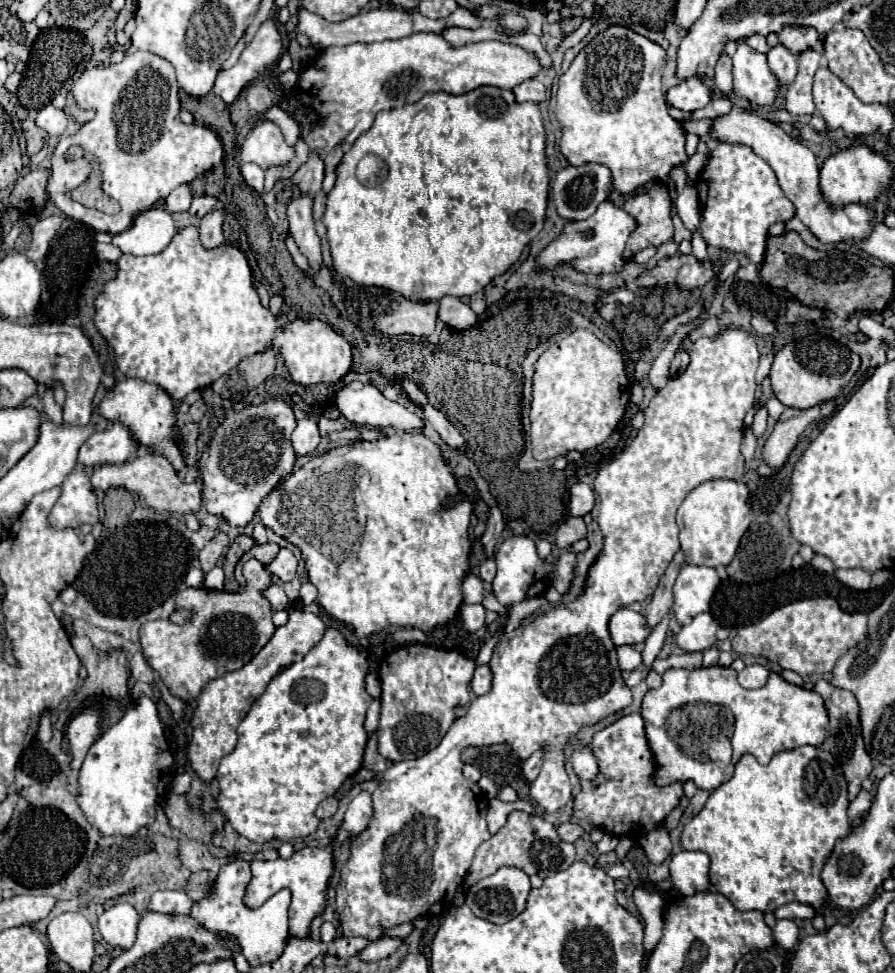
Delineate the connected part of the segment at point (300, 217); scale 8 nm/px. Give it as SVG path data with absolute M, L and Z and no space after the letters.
M301 194L299 198L291 198L287 204L287 220L289 220L289 232L295 244L309 258L313 270L319 270L321 268L321 240L315 232L313 196Z

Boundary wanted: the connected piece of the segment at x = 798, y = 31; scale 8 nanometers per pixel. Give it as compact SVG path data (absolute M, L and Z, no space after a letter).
M785 26L779 32L779 42L791 50L793 54L801 54L805 50L815 48L819 42L819 34L815 28L797 28L797 26Z

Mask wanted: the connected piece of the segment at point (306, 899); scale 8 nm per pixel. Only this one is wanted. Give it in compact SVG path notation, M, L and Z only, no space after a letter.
M333 844L327 850L321 848L303 848L295 852L289 860L273 860L273 862L251 862L253 878L245 890L245 906L259 908L266 900L273 896L279 888L291 890L291 906L289 906L289 934L297 938L305 938L311 926L311 920L323 912L327 902L327 880L333 874Z

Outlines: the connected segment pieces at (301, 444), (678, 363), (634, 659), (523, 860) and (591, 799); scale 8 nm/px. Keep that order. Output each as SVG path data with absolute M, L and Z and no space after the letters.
M303 418L297 422L297 428L293 430L293 436L291 436L297 456L305 456L305 454L313 452L317 448L319 440L321 440L319 428L313 418Z
M679 350L671 362L671 374L677 376L677 374L683 374L685 368L689 364L689 352L687 350Z
M619 646L617 654L619 654L619 666L621 666L621 670L631 672L633 668L639 668L641 654L635 648L631 648L631 646Z
M513 812L507 820L507 824L495 834L491 836L487 842L483 842L477 852L475 852L475 860L465 876L465 882L469 886L473 886L475 882L495 874L501 866L511 866L511 868L519 868L523 870L527 876L553 876L565 868L569 868L575 862L575 846L569 842L563 842L557 834L557 828L543 820L541 816L531 816L525 812Z
M625 714L619 720L615 720L611 726L595 732L591 742L593 754L599 760L599 770L609 776L609 784L593 786L591 782L581 786L581 792L575 796L575 816L581 820L587 820L609 834L617 836L633 836L629 832L613 832L613 830L641 830L651 832L659 828L665 820L665 816L679 804L683 798L683 784L671 784L671 786L653 786L651 772L653 772L653 760L651 752L647 750L645 730L643 730L643 718L639 714Z

